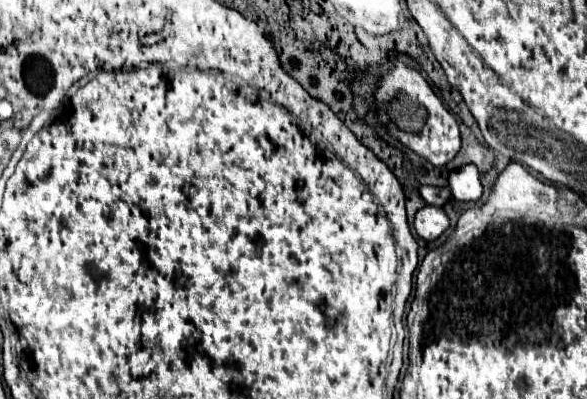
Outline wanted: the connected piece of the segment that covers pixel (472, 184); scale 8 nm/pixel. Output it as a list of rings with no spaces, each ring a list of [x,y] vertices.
[[[469,164],[469,166],[461,166],[453,172],[449,172],[449,190],[451,190],[451,196],[455,200],[461,200],[461,202],[475,202],[481,198],[481,180],[479,180],[479,170]]]

